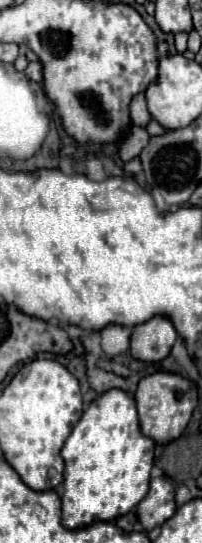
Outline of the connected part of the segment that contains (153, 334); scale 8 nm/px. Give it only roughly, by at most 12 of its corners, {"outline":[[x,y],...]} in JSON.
{"outline":[[167,317],[133,327],[131,355],[161,361],[177,333]]}

